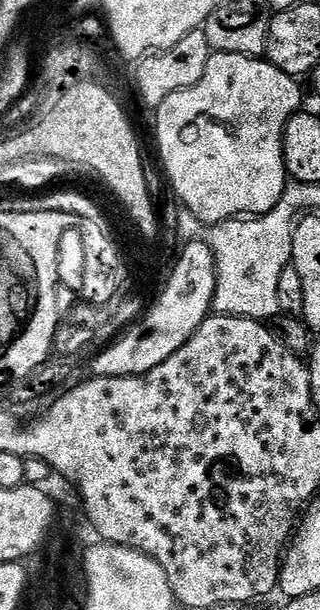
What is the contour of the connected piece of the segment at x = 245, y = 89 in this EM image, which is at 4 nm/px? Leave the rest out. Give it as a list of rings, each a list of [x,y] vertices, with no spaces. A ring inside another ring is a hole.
[[[213,52],[212,57],[206,63],[206,71],[202,71],[202,79],[182,91],[174,91],[163,103],[155,106],[156,113],[156,145],[160,148],[160,161],[168,172],[168,181],[172,184],[174,192],[180,196],[179,204],[183,208],[193,212],[198,220],[205,223],[217,223],[241,215],[259,215],[268,213],[283,197],[285,186],[290,178],[284,170],[284,132],[286,123],[295,113],[301,112],[304,101],[304,93],[300,90],[301,82],[295,77],[286,75],[286,71],[278,71],[278,67],[271,65],[267,59],[259,57],[247,57],[246,55],[234,55],[233,53]]]

